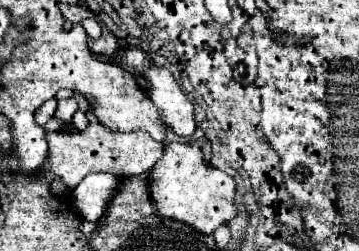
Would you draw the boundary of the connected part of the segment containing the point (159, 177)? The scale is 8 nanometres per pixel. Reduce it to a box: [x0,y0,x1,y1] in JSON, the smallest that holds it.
[147,143,237,235]

